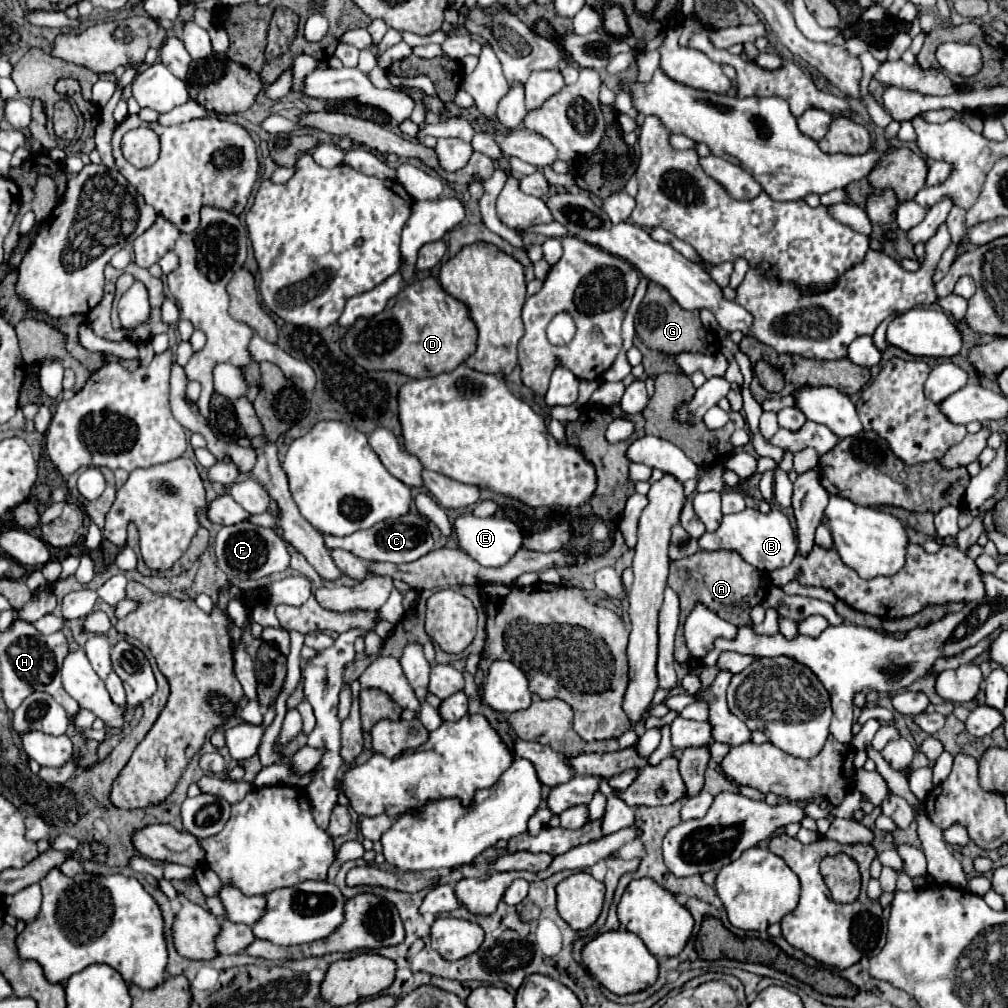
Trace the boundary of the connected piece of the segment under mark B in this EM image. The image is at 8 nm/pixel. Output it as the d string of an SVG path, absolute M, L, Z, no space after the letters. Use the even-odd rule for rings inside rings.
M772 504L772 510L768 514L762 514L756 508L746 508L742 512L722 516L718 530L704 532L702 538L698 538L698 546L700 550L734 550L746 562L754 564L760 572L772 572L776 568L788 566L796 556L796 534L790 526L788 516Z

